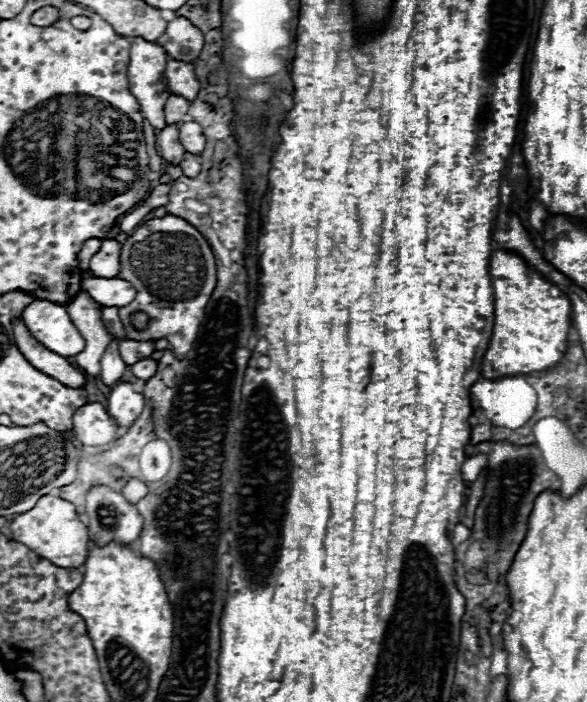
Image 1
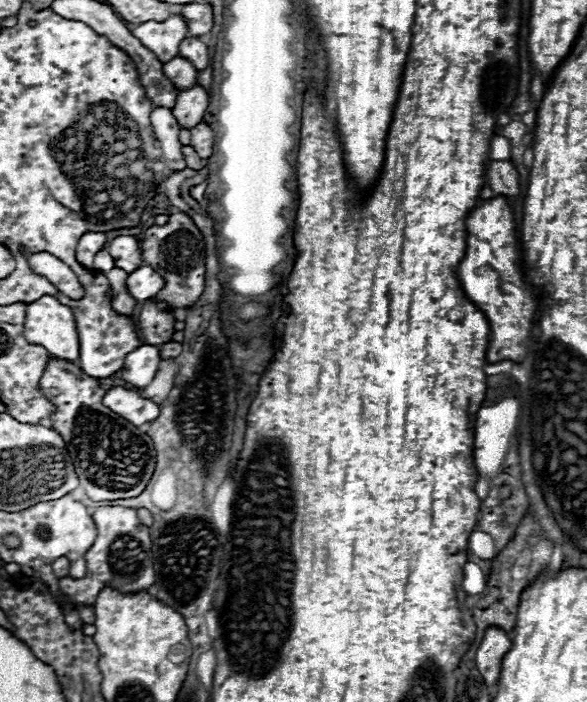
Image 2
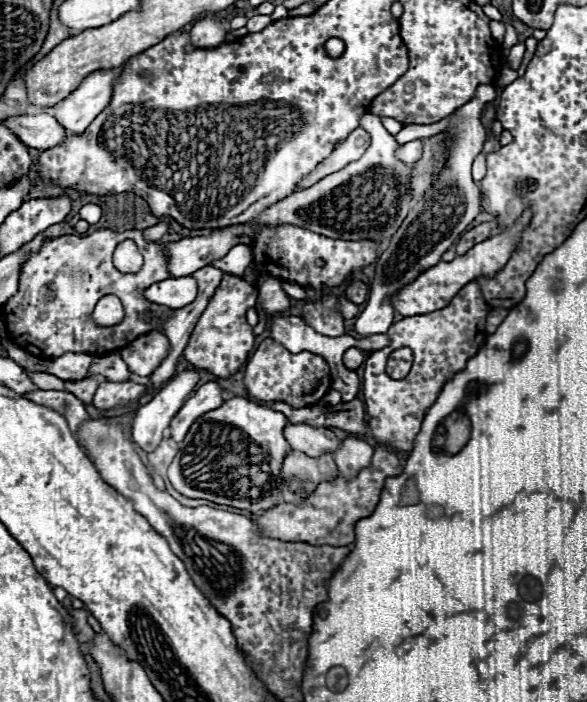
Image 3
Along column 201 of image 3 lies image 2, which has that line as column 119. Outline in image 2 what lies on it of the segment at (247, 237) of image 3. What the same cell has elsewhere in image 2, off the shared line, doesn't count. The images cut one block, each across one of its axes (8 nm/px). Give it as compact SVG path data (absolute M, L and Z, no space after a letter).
M118 236L118 238L110 240L106 250L114 258L116 268L134 272L142 266L142 254L140 254L136 238L132 238L132 236Z

